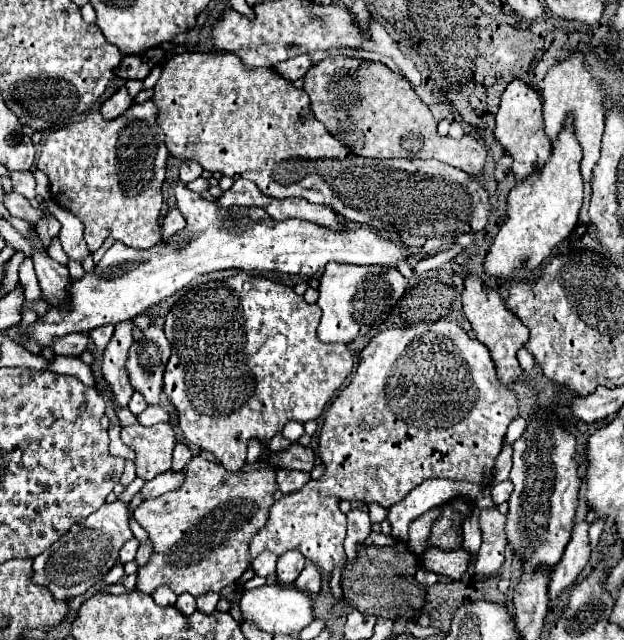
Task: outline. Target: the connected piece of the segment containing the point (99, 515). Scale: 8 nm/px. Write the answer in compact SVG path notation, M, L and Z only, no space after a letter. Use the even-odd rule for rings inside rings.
M119 500L113 504L105 502L83 524L71 526L71 530L63 538L59 538L43 554L33 558L33 584L47 586L53 598L57 598L59 602L83 596L117 564L117 554L121 546L129 542L129 538L133 538L127 510L129 504L123 504Z

